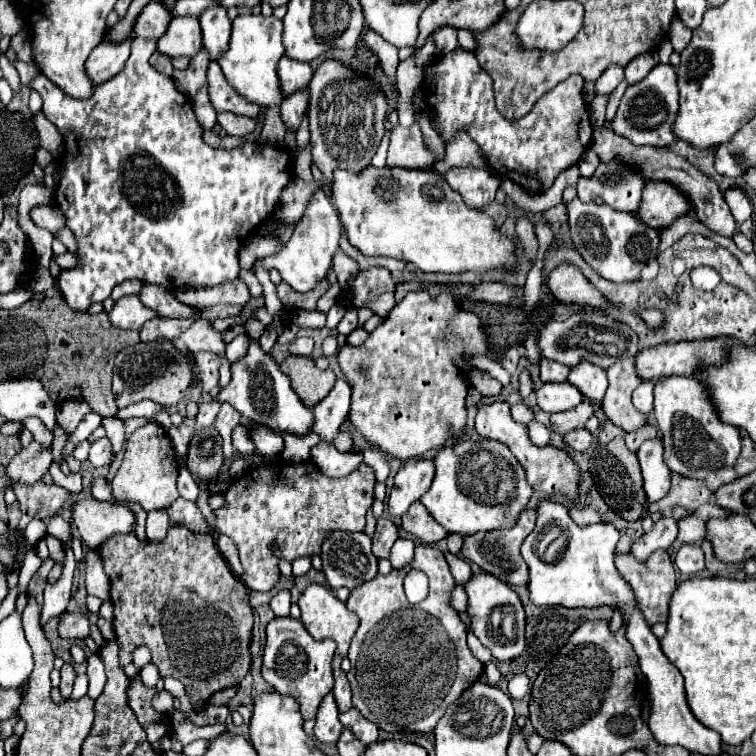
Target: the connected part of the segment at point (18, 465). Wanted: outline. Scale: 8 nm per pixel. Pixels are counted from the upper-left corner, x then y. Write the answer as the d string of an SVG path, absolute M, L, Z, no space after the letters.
M32 442L28 448L22 448L6 466L6 482L14 484L36 484L52 464L50 450L44 450L38 442Z

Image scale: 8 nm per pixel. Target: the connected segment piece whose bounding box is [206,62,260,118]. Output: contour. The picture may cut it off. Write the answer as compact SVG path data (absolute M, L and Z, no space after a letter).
M210 62L206 70L208 78L208 96L216 112L234 112L240 116L250 116L256 118L260 108L256 104L248 104L240 94L224 80L224 74L220 72L218 62Z

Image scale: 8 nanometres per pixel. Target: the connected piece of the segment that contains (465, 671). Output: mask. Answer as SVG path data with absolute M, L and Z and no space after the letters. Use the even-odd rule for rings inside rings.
M420 544L414 550L414 560L400 568L392 570L390 574L376 574L368 584L354 588L346 602L348 610L360 618L360 628L352 638L348 660L352 664L348 672L348 680L352 686L352 704L378 724L378 728L386 732L420 732L420 734L434 734L436 724L446 714L448 706L454 704L484 672L484 664L470 652L466 644L466 626L460 620L460 614L450 606L450 596L456 582L450 574L450 568L444 560L444 554L432 546ZM416 568L422 570L430 580L428 596L418 602L410 604L404 594L404 578L406 574Z

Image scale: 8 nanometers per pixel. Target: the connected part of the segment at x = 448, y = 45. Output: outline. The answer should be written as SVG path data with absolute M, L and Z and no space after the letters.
M444 26L440 28L436 34L434 34L434 40L436 40L436 54L444 54L444 52L450 52L452 48L458 46L458 30L452 28L452 26Z

